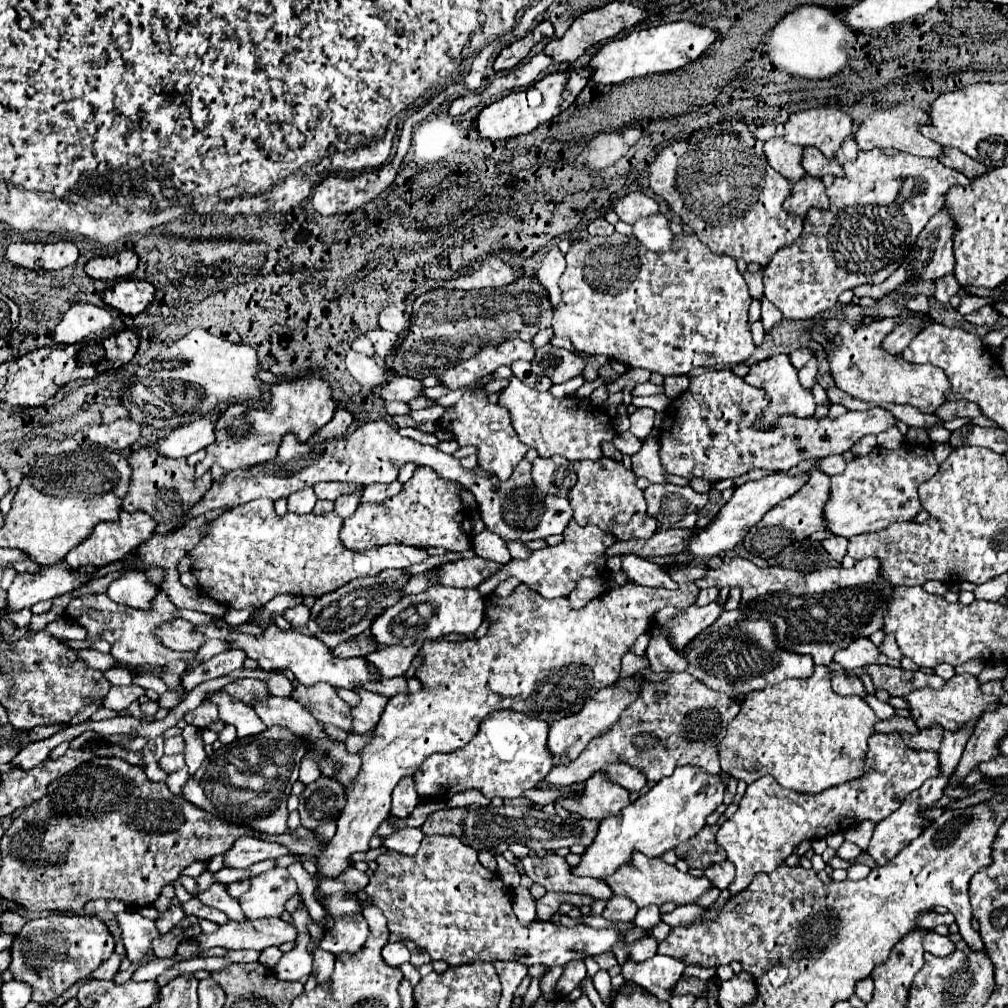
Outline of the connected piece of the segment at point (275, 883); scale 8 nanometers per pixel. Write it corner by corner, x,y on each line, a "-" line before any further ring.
270,869
252,879
252,887
238,901
246,917
280,917
284,903
296,893
288,869

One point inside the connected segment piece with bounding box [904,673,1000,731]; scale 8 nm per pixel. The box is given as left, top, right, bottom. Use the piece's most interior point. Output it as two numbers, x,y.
961,700

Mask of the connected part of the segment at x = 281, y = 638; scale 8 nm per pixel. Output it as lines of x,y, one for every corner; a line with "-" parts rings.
196,625
196,631
204,633
208,639
216,637
216,639
230,641
234,649
242,649
250,659
258,661
260,669
264,669
264,671
290,669
302,685
314,685
318,681
324,681
324,683
328,683
336,689
340,689
340,687
356,689
356,687
362,687
368,681
382,679
382,675
378,671
370,671
368,661
364,657
356,657
356,659
334,657
330,647
322,645
322,641
318,641
318,637
304,635
304,633
294,631
294,629
284,633
276,625
268,625
262,635
248,635
248,633
232,633
232,631
226,631
226,629
218,629
214,625

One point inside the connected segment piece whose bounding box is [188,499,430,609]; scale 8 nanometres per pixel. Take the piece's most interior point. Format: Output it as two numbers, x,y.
250,555

